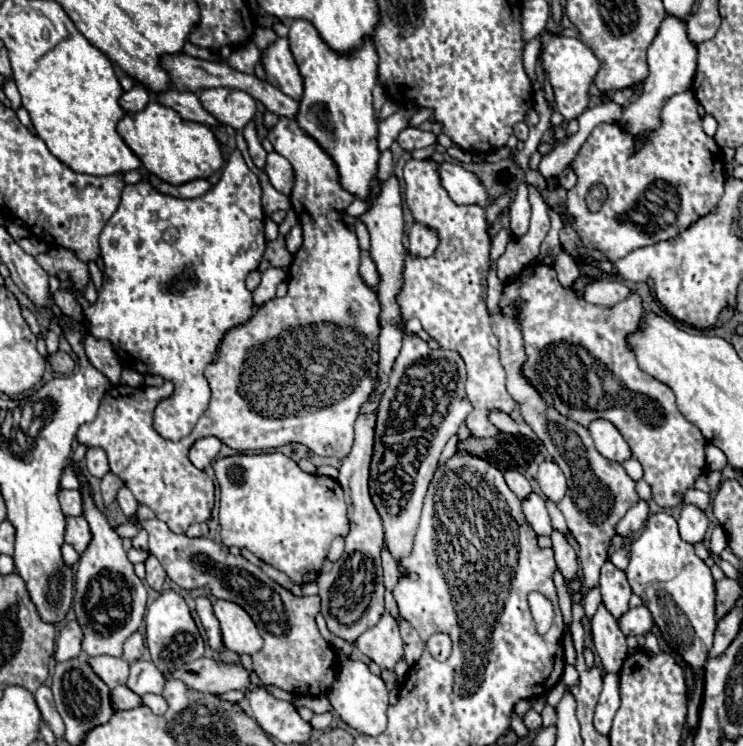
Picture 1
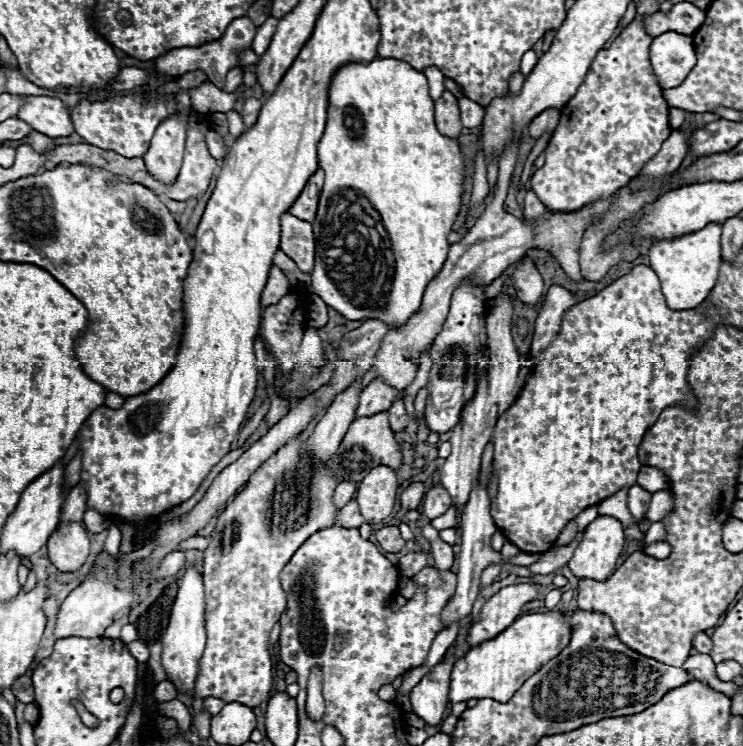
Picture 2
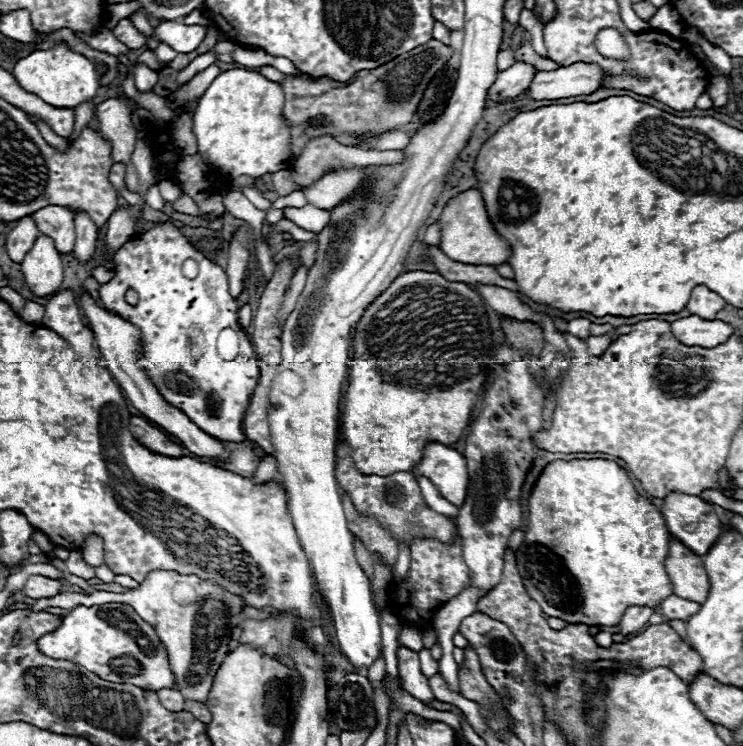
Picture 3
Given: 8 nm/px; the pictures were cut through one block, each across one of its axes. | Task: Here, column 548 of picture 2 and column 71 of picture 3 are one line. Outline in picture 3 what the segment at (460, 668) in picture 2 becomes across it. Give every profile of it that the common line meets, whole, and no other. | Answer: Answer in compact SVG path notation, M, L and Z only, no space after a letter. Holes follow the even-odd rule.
M108 602L90 608L76 606L68 616L64 616L64 622L58 630L38 640L38 648L42 650L42 654L50 654L50 658L70 658L72 662L86 666L86 670L110 682L136 684L152 692L162 688L174 688L176 684L174 672L170 670L166 646L160 642L156 630L148 622L144 622L128 604ZM122 658L136 660L138 668L134 670L130 668L130 664L122 664L120 672L114 672L112 660Z

